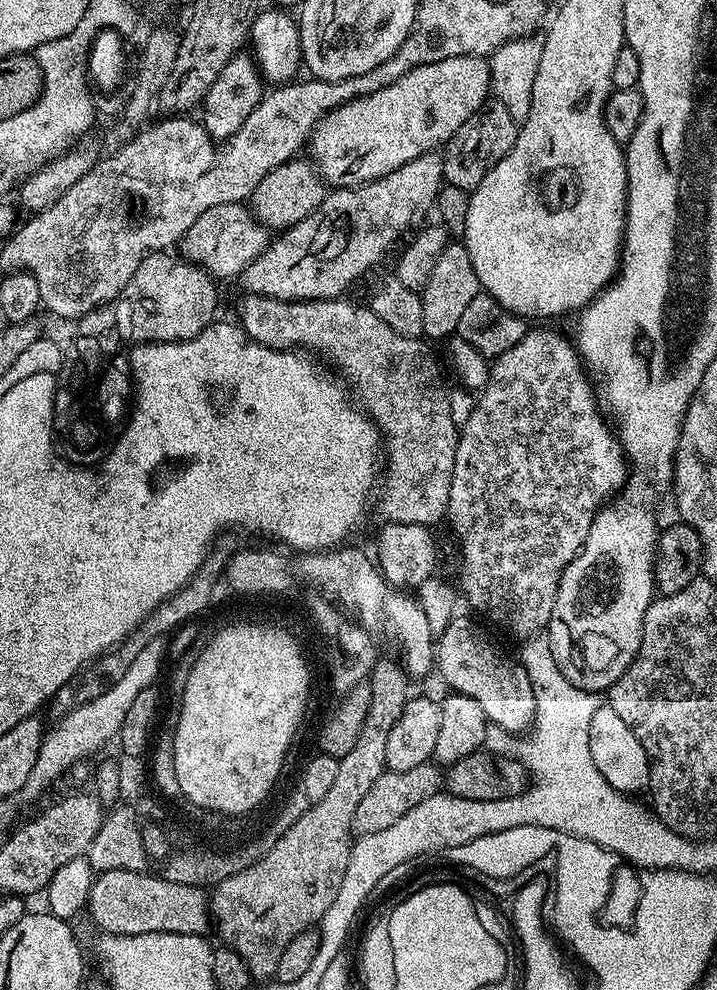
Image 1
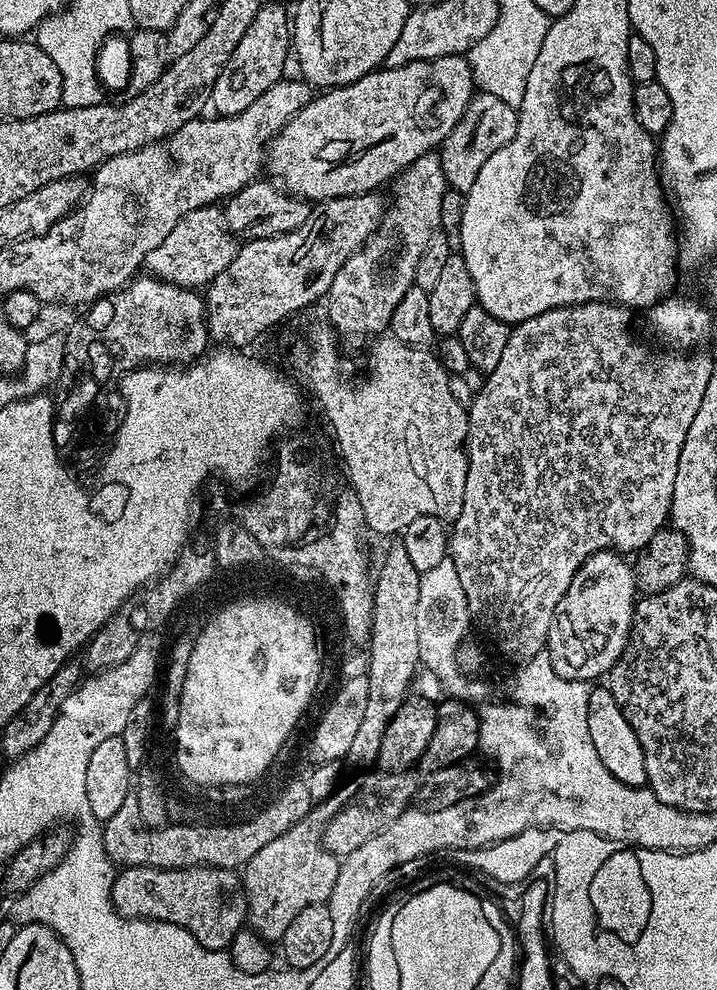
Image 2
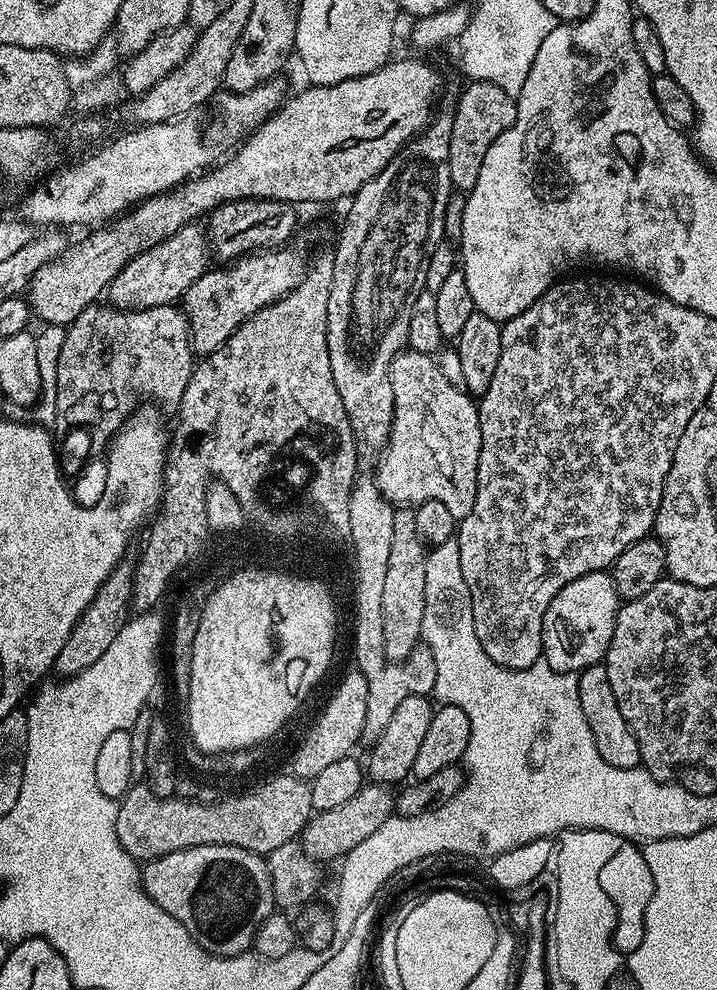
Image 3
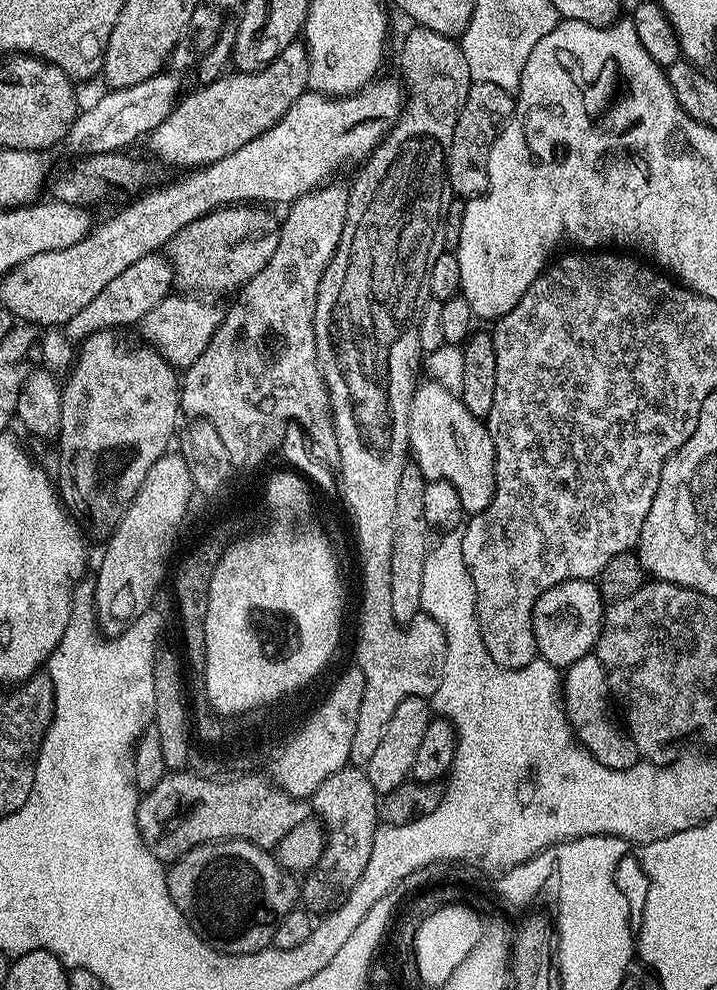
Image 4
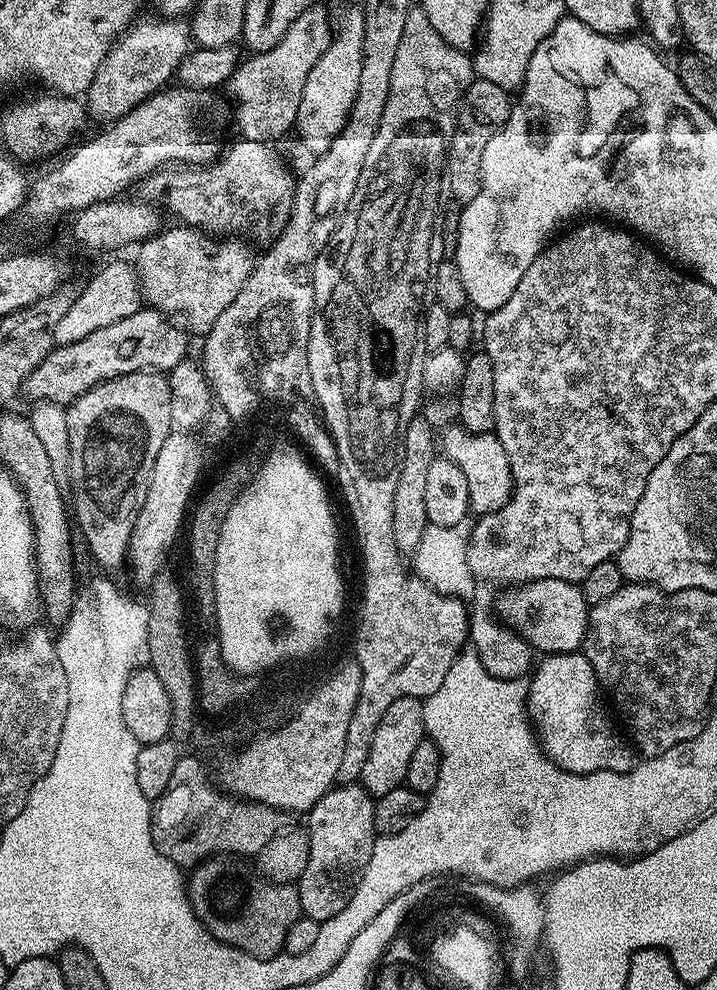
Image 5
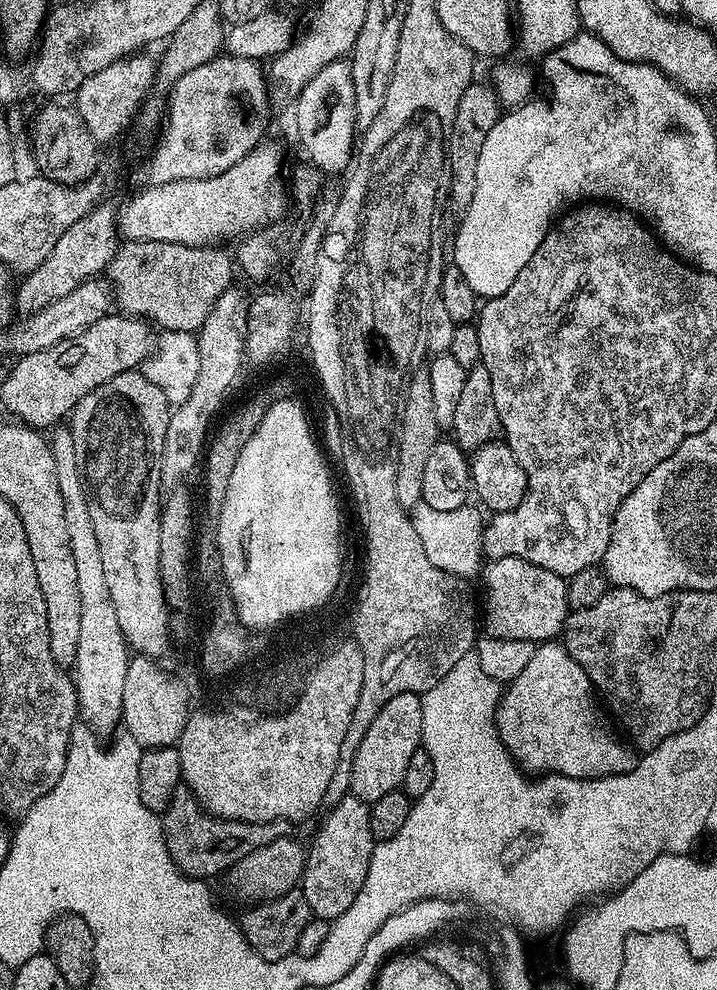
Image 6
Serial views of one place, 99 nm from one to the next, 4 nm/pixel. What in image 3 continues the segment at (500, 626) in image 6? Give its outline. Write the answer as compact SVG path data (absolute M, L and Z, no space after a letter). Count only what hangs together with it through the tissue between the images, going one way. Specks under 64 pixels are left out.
M607 571L591 572L558 590L554 602L546 610L546 618L542 622L542 638L544 650L542 659L545 660L555 672L575 672L577 674L584 669L601 663L608 653L610 638L614 638L614 622L616 614L620 611L622 601L616 593L616 587L611 575Z

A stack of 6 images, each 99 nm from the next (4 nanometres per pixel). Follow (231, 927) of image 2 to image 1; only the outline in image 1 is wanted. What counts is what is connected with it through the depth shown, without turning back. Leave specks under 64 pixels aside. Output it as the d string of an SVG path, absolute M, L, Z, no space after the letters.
M106 870L92 881L86 907L87 914L110 936L134 934L186 934L204 936L210 928L210 896L203 888L179 884L164 879L163 875L151 876L148 870Z

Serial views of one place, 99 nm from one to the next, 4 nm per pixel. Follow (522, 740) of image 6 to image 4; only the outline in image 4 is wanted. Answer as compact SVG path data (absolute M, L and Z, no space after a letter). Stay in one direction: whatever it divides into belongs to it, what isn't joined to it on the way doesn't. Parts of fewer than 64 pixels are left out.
M595 654L578 658L566 669L562 676L564 702L568 714L568 723L572 725L575 739L594 759L607 768L632 768L641 759L634 746L631 735L622 727L621 721L612 717L614 704L608 691L608 679L602 662Z

